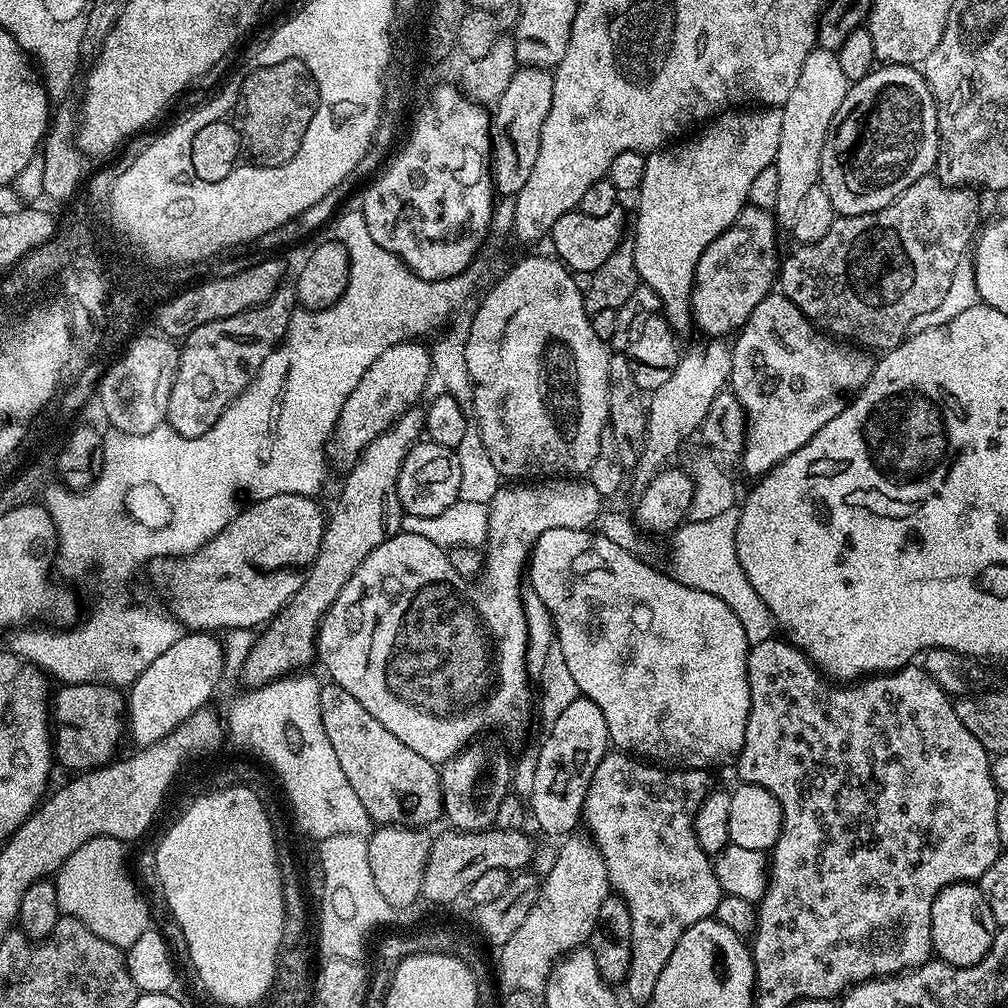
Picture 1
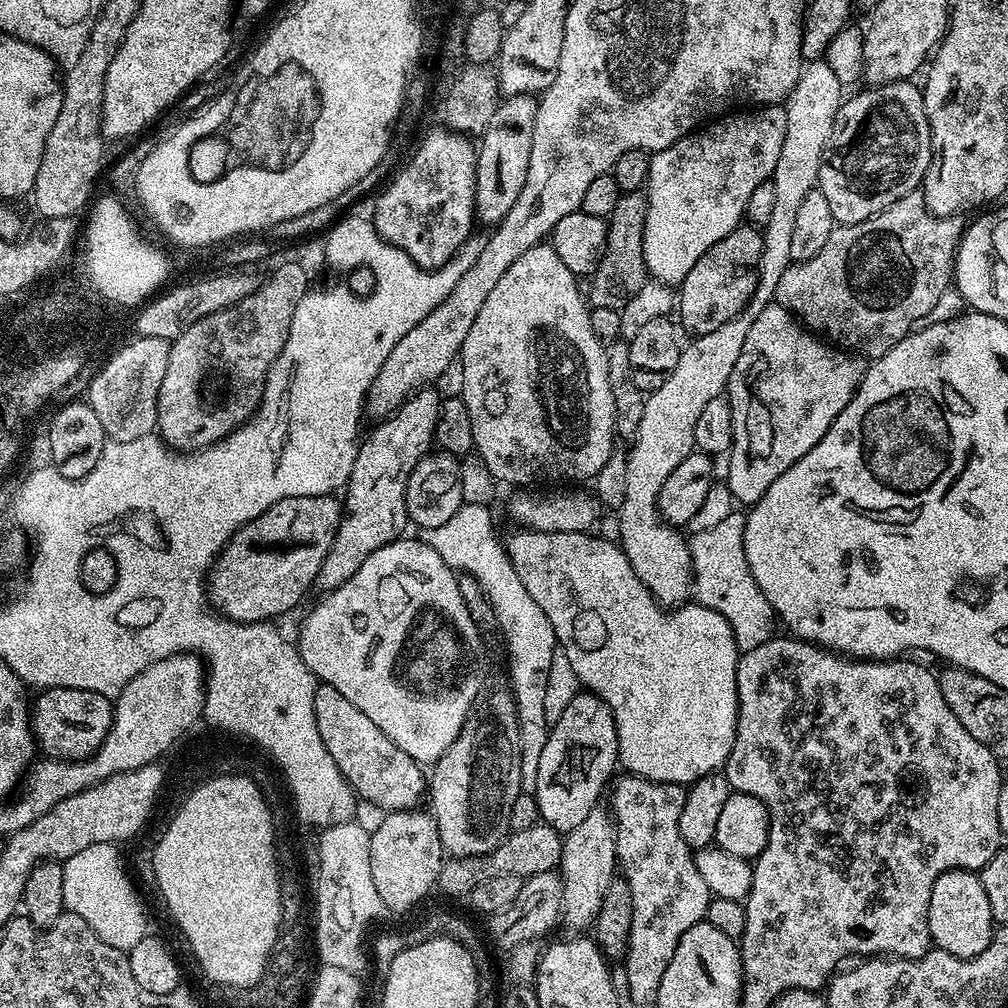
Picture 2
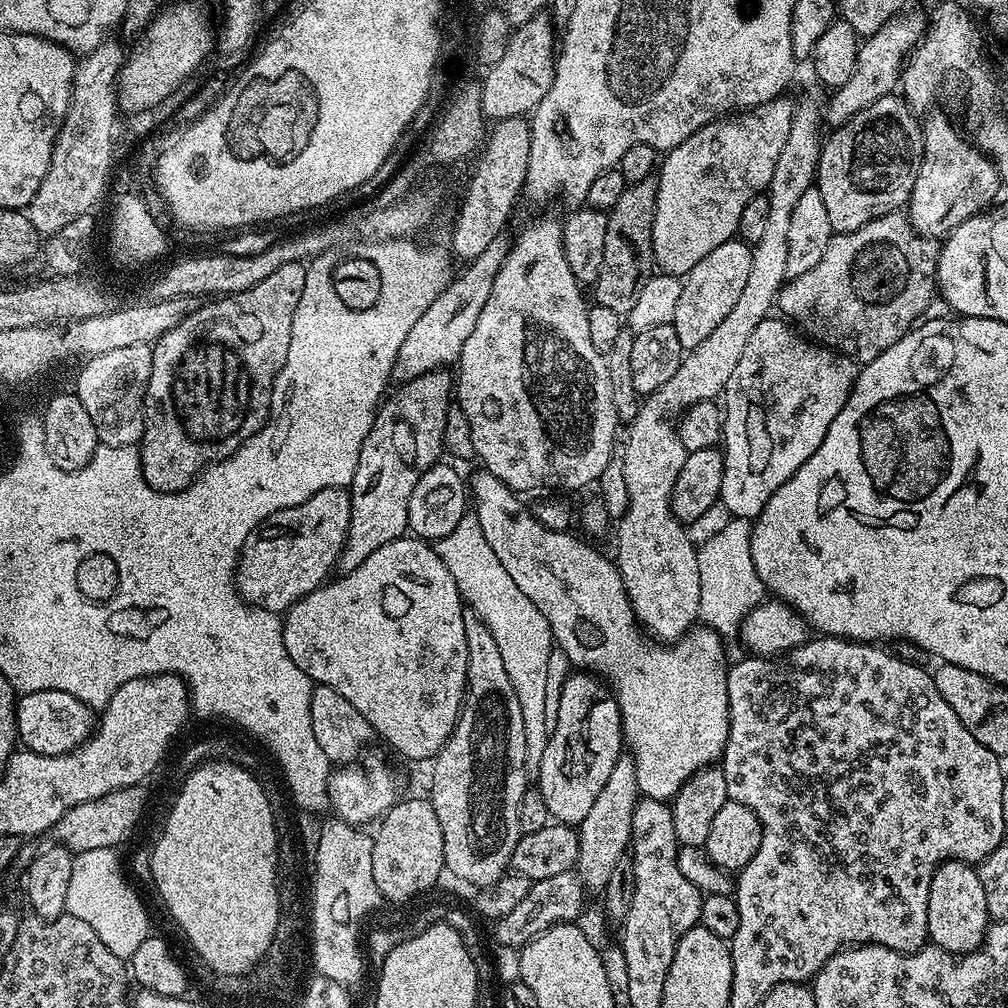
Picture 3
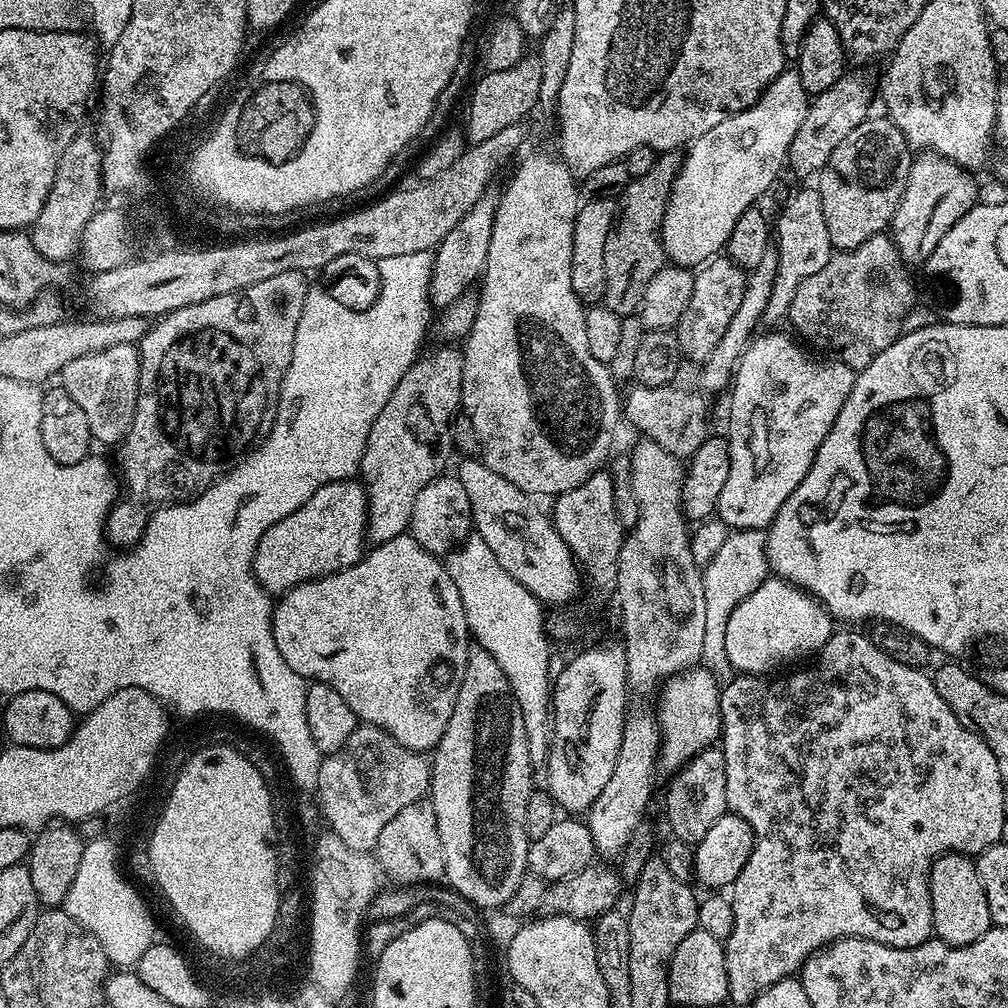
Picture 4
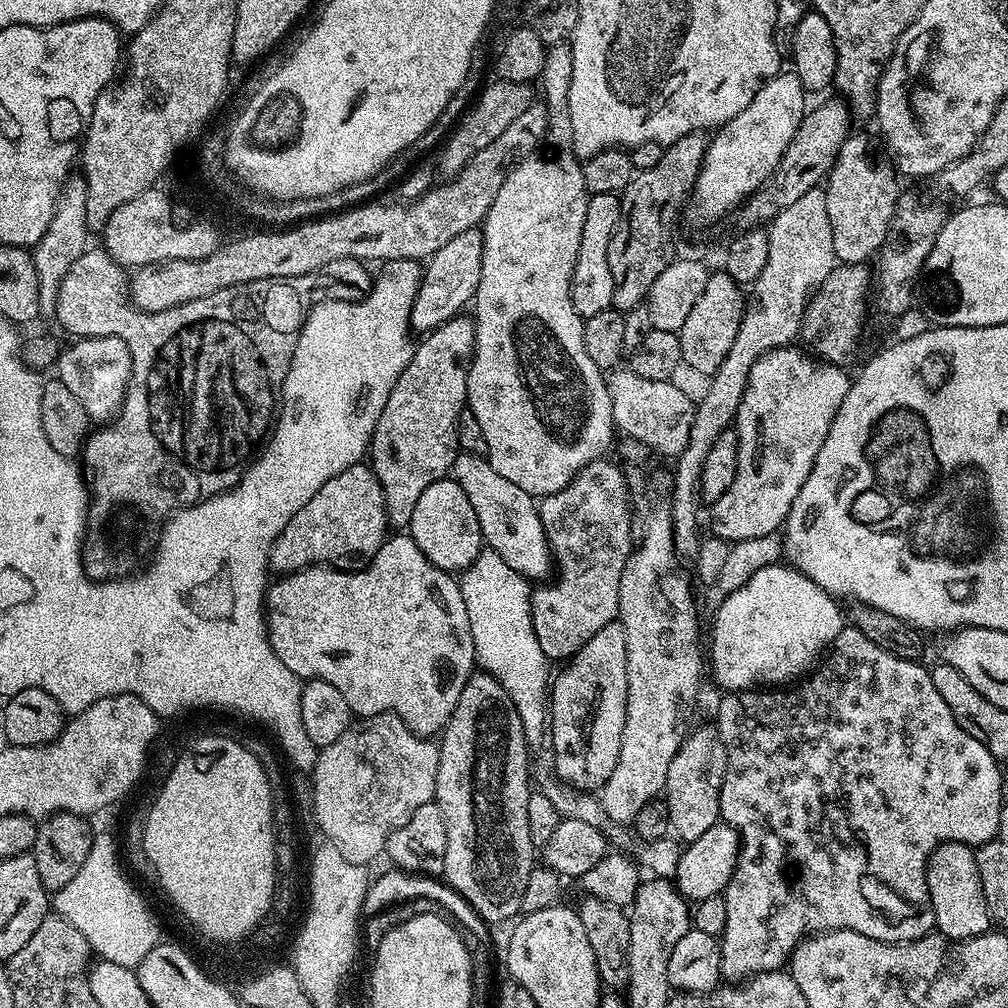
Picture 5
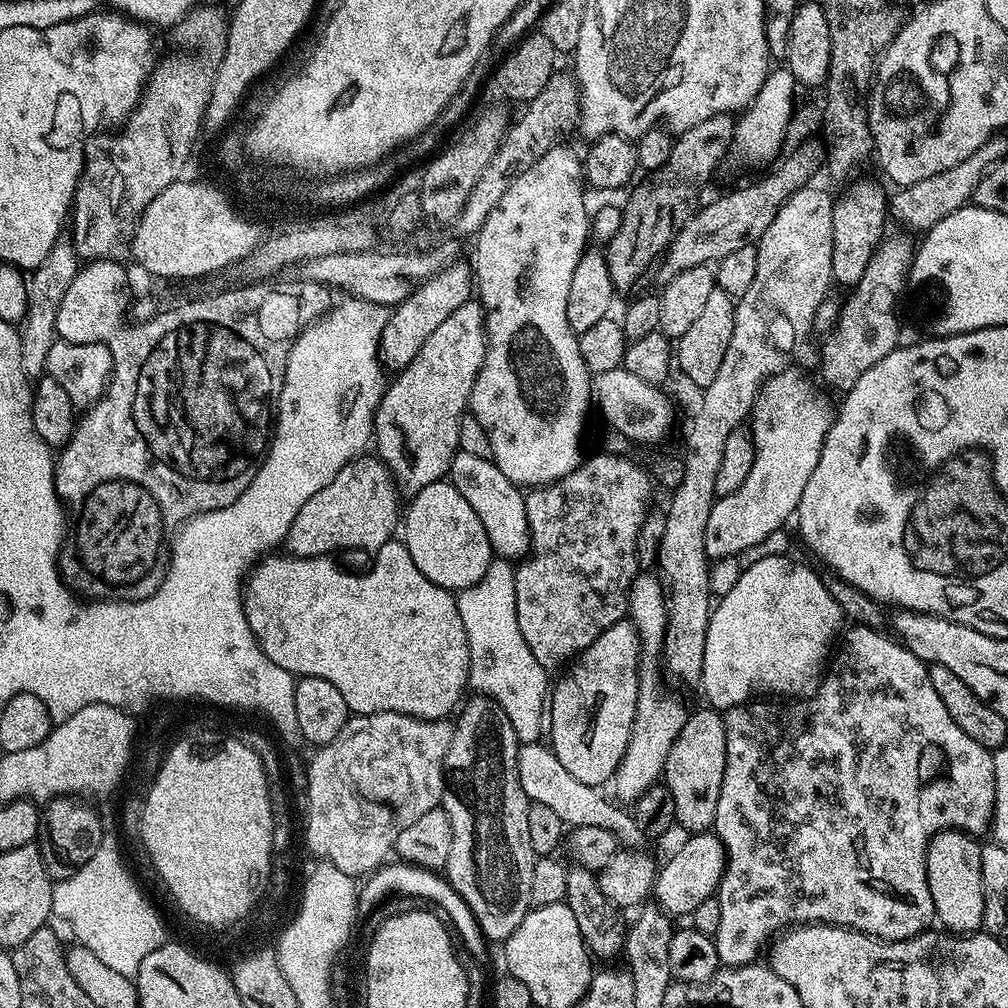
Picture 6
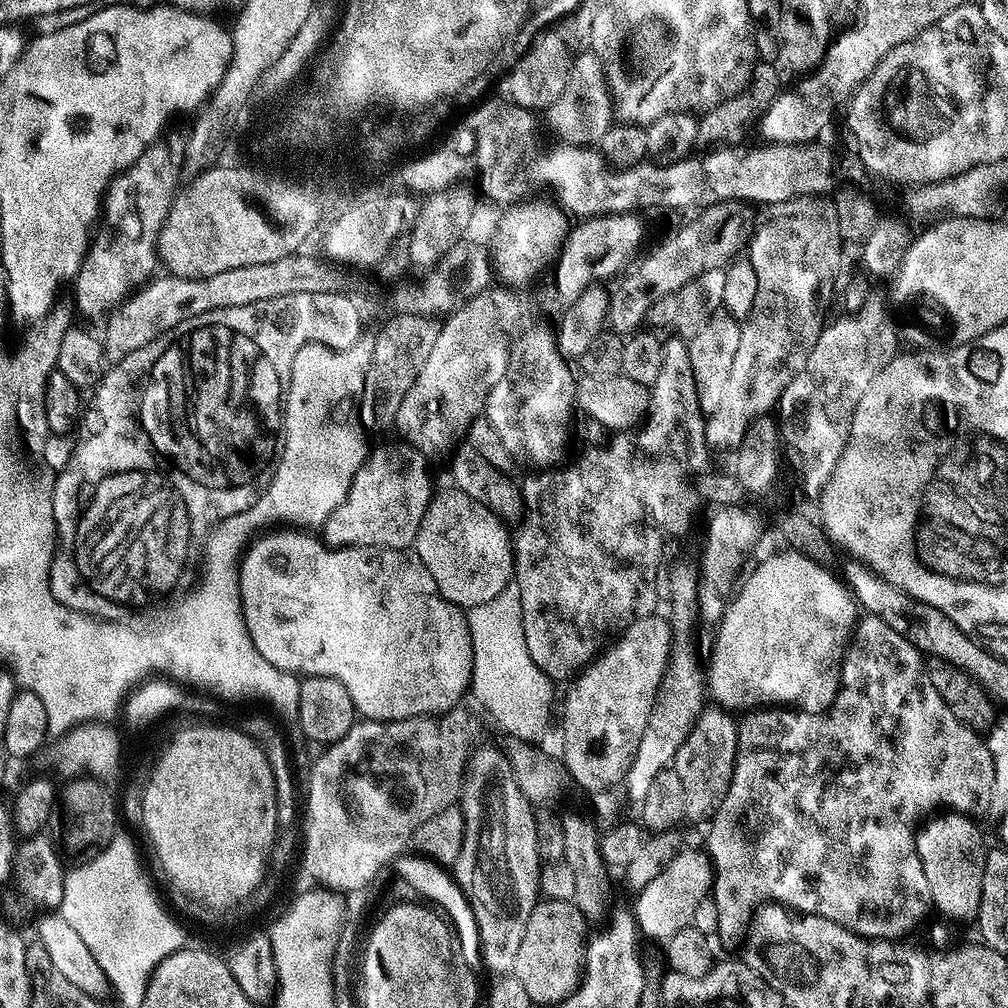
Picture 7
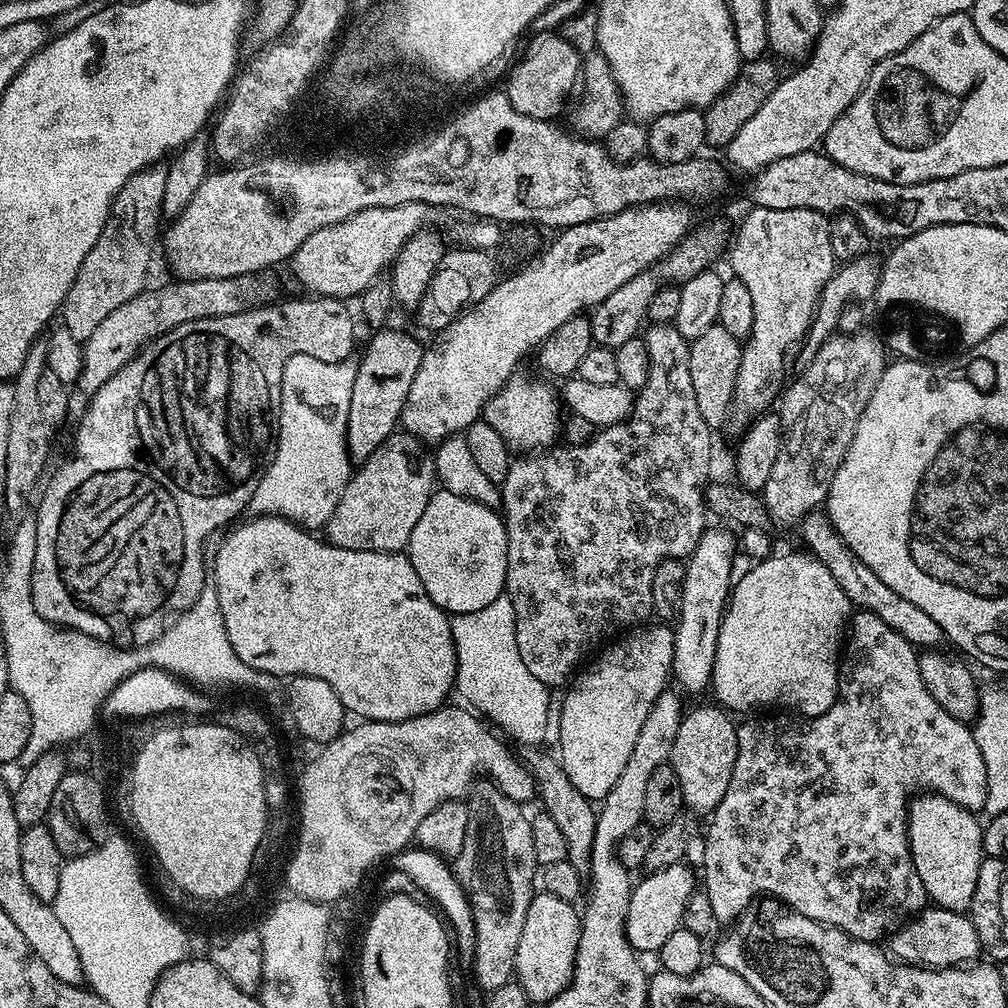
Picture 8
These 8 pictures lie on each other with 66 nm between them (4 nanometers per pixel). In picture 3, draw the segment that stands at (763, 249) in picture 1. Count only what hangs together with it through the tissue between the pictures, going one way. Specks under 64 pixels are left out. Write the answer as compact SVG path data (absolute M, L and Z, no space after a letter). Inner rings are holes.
M733 238L710 250L710 254L706 254L706 258L702 258L702 262L683 277L682 295L678 298L671 324L678 334L678 342L682 342L686 350L703 342L720 325L722 318L730 314L734 302L738 302L738 294L742 294L746 287L751 261L752 248L743 240Z

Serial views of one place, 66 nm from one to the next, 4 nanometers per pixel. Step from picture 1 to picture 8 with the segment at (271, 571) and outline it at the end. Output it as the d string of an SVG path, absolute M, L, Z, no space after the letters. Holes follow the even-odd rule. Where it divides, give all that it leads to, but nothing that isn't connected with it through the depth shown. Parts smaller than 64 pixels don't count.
M397 430L363 464L360 473L349 479L344 495L327 522L327 539L337 548L403 553L437 487L433 449L409 432Z

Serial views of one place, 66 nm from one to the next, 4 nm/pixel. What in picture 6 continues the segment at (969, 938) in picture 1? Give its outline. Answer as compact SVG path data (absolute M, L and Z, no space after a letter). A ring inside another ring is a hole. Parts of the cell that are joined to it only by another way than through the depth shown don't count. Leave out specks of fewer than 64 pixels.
M949 830L946 832L940 832L936 836L933 836L931 842L928 843L928 853L926 854L926 874L928 875L928 881L930 882L930 898L934 898L934 910L936 911L935 919L941 920L943 927L952 934L976 934L984 927L984 887L982 886L982 862L980 861L980 849L982 847L981 841L975 835L967 832L958 832L955 830Z

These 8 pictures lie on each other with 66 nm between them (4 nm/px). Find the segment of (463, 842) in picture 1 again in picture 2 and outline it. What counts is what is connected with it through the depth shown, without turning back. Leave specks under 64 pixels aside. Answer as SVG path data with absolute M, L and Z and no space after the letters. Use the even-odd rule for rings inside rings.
M543 822L527 827L526 830L511 831L503 843L485 857L451 857L444 863L438 881L439 891L448 896L460 896L471 893L475 884L498 874L514 874L521 878L537 876L553 871L560 862L563 850L563 837L552 827Z

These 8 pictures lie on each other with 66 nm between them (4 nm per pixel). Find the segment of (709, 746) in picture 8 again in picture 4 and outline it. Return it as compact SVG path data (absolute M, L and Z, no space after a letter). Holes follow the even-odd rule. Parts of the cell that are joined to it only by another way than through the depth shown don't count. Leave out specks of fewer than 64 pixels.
M711 746L690 757L687 764L671 777L668 793L664 796L664 808L668 811L671 835L683 844L694 846L706 838L710 826L718 822L728 811L726 802L726 758L723 747Z

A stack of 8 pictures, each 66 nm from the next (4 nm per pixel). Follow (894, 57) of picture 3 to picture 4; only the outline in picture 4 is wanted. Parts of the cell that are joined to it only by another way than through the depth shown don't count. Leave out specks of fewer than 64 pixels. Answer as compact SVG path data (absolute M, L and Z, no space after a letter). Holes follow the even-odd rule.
M845 74L830 86L830 90L822 90L811 97L806 118L802 118L802 126L798 126L798 134L790 142L788 151L787 171L796 176L815 177L826 166L830 154L834 154L834 146L854 130L863 120L869 119L868 107L872 104L874 84L864 76Z

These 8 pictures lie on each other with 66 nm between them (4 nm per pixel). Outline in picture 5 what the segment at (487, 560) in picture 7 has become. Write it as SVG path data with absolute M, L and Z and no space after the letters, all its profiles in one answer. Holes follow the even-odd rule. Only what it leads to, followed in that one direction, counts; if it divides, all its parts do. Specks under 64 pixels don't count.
M451 478L434 482L422 490L422 498L418 498L414 506L407 531L431 564L453 574L459 574L473 564L486 547L474 506L470 506L470 498L466 498L466 490Z

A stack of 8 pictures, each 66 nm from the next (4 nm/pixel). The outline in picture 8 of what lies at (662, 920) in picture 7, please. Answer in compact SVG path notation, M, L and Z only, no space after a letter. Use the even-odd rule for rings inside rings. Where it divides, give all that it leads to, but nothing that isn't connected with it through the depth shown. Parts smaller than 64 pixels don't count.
M681 862L660 868L656 872L648 872L641 884L632 889L630 906L628 907L628 941L637 953L659 953L660 947L684 923L684 911L690 902L698 880L692 877L687 863Z

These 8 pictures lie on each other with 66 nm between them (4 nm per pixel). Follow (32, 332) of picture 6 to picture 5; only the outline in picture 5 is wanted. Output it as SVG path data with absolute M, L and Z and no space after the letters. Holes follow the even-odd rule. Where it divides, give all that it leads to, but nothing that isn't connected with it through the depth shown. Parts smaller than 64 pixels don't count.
M72 174L64 181L54 206L54 214L50 218L50 226L46 226L46 234L42 234L42 238L31 249L32 261L38 270L38 306L41 317L51 317L55 313L56 301L61 299L62 289L65 287L64 279L67 278L68 271L79 262L80 255L88 244L88 235L90 229L86 222L86 182L83 175Z

